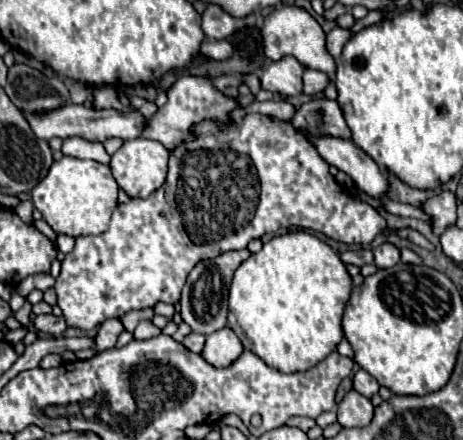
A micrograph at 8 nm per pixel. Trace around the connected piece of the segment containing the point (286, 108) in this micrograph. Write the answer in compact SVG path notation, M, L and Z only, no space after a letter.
M268 100L268 102L252 102L250 106L240 110L240 114L250 114L250 112L260 112L278 120L290 120L296 108L284 100Z

